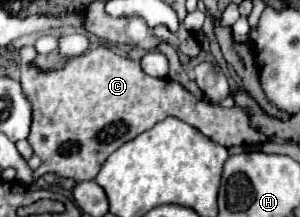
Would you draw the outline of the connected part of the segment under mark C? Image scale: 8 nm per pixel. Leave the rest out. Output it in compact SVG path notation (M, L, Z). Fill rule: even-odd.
M23 46L19 56L21 88L33 110L31 134L27 140L41 158L41 166L35 170L37 178L53 172L61 178L73 178L75 182L93 180L109 154L167 116L185 120L225 148L233 144L251 146L255 142L265 142L265 136L249 126L247 114L239 106L223 108L197 100L181 84L169 78L151 78L141 70L139 62L119 56L105 46L67 60L65 68L57 72L39 72L31 64L35 58L33 46Z

